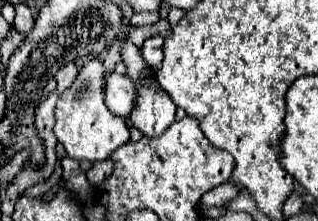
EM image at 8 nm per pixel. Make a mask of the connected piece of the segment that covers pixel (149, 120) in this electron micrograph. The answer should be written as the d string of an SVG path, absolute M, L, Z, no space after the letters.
M151 68L149 80L141 80L137 84L137 100L129 118L143 134L159 136L159 132L165 132L165 128L175 120L177 106L157 84L153 70L155 68Z

